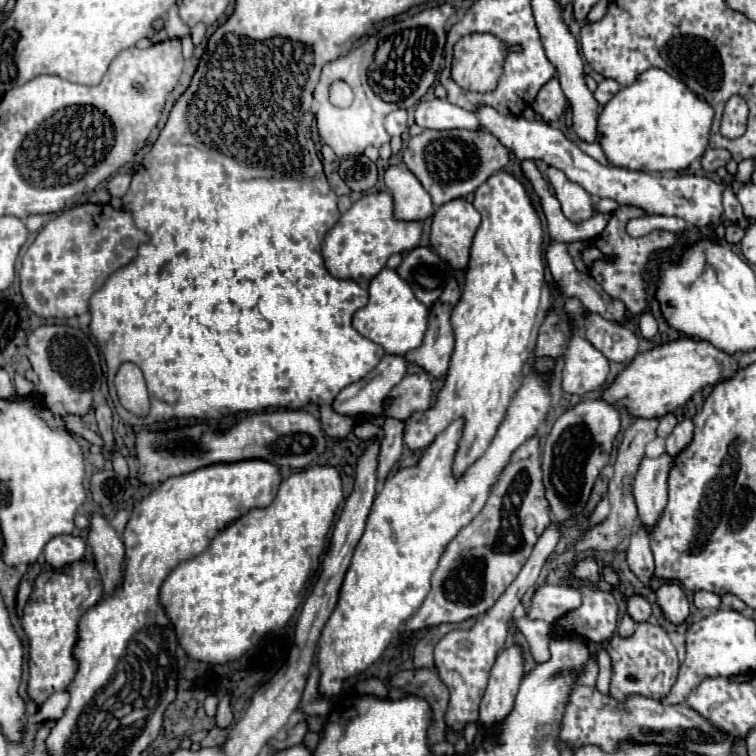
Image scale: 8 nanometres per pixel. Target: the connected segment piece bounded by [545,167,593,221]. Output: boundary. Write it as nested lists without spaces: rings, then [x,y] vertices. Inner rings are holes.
[[[547,167],[545,173],[555,189],[555,197],[559,199],[567,219],[583,221],[583,219],[593,217],[593,197],[583,187],[569,181],[563,175],[563,171],[559,171],[555,167]]]

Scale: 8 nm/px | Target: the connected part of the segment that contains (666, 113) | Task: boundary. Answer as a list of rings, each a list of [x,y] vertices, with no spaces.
[[[651,67],[639,79],[619,89],[597,119],[599,145],[607,161],[631,171],[679,171],[699,159],[709,141],[713,109],[667,71]]]

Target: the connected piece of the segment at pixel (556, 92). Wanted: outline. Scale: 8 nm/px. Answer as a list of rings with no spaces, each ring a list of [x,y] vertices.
[[[553,77],[549,79],[541,89],[539,89],[539,95],[535,97],[535,101],[531,103],[531,109],[547,123],[553,123],[557,121],[563,111],[567,107],[567,99],[563,95],[563,89],[559,87],[559,79]]]

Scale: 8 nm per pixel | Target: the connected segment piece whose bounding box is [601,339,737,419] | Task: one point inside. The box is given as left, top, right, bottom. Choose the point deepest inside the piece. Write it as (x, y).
(656, 381)

